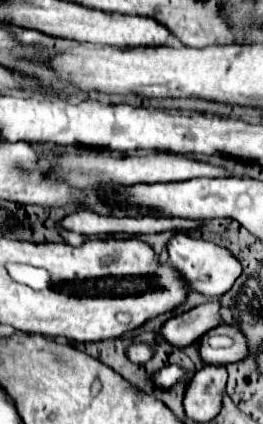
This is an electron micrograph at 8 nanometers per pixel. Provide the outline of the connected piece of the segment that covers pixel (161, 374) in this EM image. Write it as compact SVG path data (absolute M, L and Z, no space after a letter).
M169 365L169 367L163 367L161 371L157 371L153 375L153 383L161 389L169 389L173 387L177 381L183 381L185 379L185 371L177 365Z

